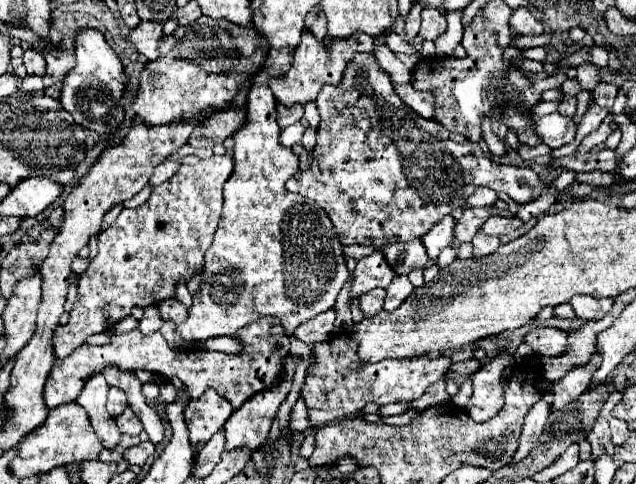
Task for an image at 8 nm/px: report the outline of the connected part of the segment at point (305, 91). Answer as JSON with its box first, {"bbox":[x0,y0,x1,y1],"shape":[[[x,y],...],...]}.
{"bbox":[269,29,373,105],"shape":[[[307,29],[303,31],[301,43],[291,51],[291,67],[279,77],[279,79],[271,79],[269,87],[273,91],[273,95],[285,103],[285,105],[295,105],[295,103],[307,103],[313,101],[317,97],[317,93],[321,91],[321,87],[325,83],[337,85],[341,81],[343,69],[347,65],[347,61],[353,59],[353,53],[357,51],[373,51],[373,41],[371,37],[363,35],[363,33],[355,33],[355,37],[347,37],[347,41],[331,41],[331,39],[315,39],[313,33],[307,33]]]}

